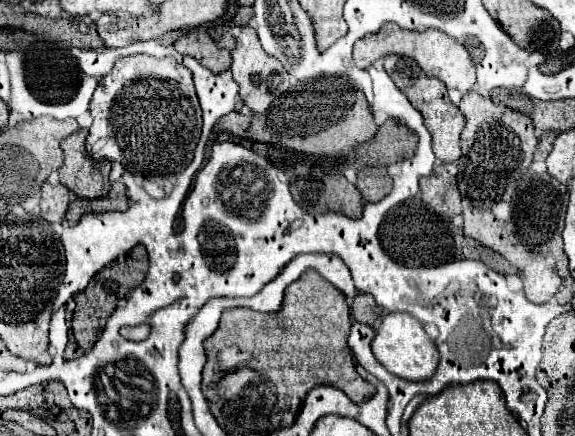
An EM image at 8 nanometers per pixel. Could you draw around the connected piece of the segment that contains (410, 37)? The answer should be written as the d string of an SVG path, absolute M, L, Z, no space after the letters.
M386 23L376 35L370 35L370 37L356 41L354 63L360 69L368 69L376 59L382 59L390 53L398 53L398 55L414 59L428 77L440 79L448 89L458 89L458 91L466 93L476 83L476 65L472 63L464 45L460 45L458 41L454 41L452 37L448 37L446 33L442 33L438 29L406 31L406 29L400 29L394 23Z

